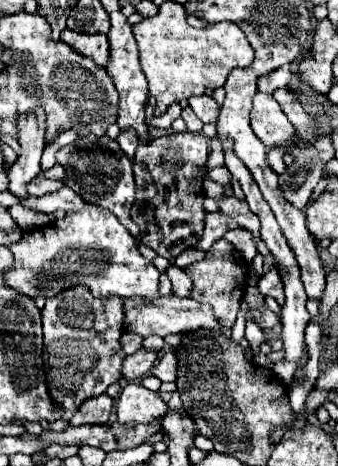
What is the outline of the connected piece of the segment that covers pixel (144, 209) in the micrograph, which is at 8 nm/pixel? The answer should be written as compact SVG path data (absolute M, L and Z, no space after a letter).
M172 133L168 137L140 143L134 157L136 199L132 219L140 227L140 241L160 257L174 259L190 243L198 243L204 227L202 179L208 161L208 139L202 133Z

